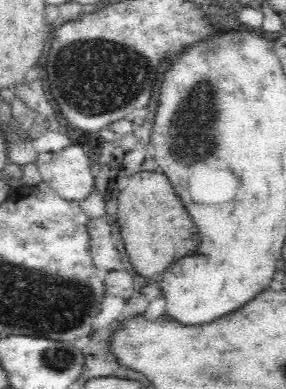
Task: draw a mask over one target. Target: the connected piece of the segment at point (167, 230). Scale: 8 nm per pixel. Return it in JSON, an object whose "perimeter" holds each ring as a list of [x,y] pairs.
{"perimeter":[[[141,171],[130,176],[119,192],[117,216],[129,260],[137,273],[145,278],[161,274],[175,258],[193,255],[193,250],[201,244],[202,238],[197,236],[199,229],[194,218],[163,172]]]}

